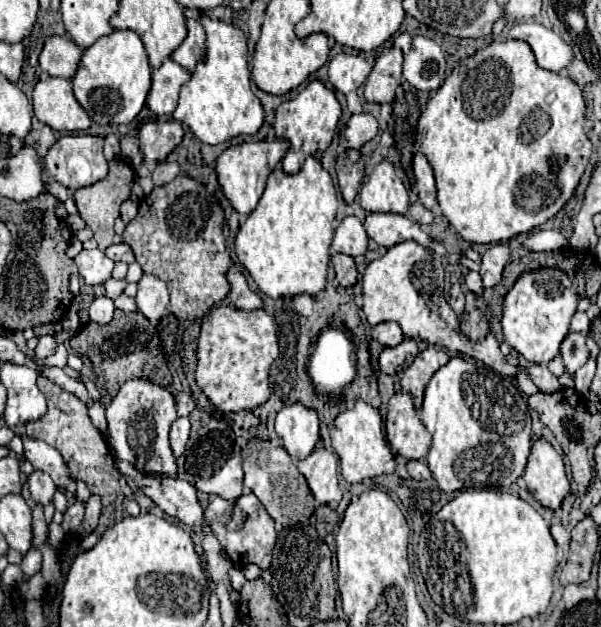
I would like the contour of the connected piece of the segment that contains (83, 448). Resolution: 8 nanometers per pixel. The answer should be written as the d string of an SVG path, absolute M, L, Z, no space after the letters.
M42 374L38 376L38 388L44 392L44 396L48 400L48 412L38 422L26 424L28 436L34 440L42 440L42 442L50 444L52 448L56 448L62 454L64 462L68 464L72 478L84 480L86 486L90 488L90 492L98 494L102 498L104 506L112 504L116 500L116 496L120 494L120 484L118 484L120 474L114 466L114 456L110 454L104 434L90 422L88 406L78 396L58 388L58 384L54 384L52 380L48 380Z

